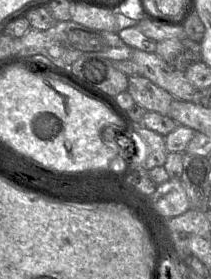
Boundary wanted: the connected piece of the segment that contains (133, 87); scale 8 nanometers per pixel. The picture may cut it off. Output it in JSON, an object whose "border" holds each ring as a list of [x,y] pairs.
{"border":[[[143,75],[128,76],[127,92],[134,102],[147,111],[154,111],[169,116],[169,107],[175,99],[166,90],[154,84]]]}

